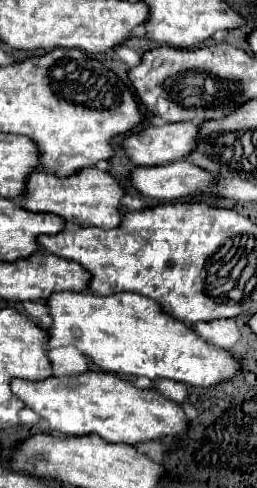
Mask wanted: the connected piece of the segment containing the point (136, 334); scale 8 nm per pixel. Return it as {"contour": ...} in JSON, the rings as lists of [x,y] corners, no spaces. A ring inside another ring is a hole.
{"contour":[[[54,292],[52,298],[46,300],[48,312],[52,316],[50,340],[48,348],[70,346],[74,344],[88,360],[92,360],[104,372],[130,374],[130,376],[148,376],[154,378],[170,378],[176,382],[186,382],[192,386],[216,386],[218,382],[234,376],[240,370],[240,360],[230,356],[226,350],[206,344],[190,326],[178,322],[170,314],[162,312],[162,308],[144,296],[132,292],[120,292],[116,296],[94,296],[88,292]],[[74,330],[80,334],[74,336]]]}

